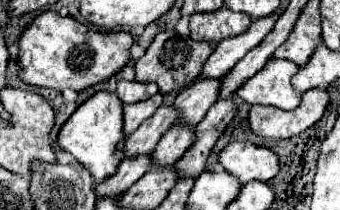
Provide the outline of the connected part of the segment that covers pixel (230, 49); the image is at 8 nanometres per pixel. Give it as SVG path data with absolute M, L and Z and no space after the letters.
M266 16L262 20L254 20L242 36L222 40L214 48L210 58L204 62L204 68L198 76L198 80L200 78L214 78L214 80L222 78L222 74L226 74L226 70L230 70L230 66L234 66L234 62L238 62L238 58L242 58L242 54L246 54L258 42L262 42L262 38L274 28L276 20L278 20L278 16Z

